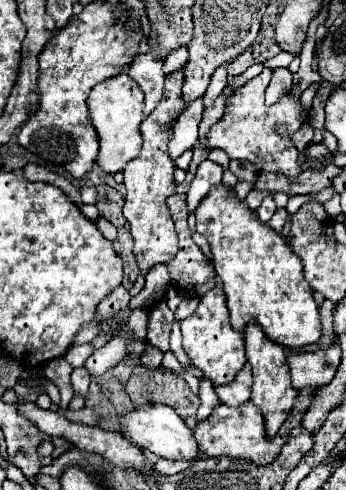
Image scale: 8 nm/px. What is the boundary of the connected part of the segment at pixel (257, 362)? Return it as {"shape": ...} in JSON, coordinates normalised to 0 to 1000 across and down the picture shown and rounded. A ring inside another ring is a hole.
{"shape":[[[720,655],[720,663],[702,676],[702,688],[708,688],[714,737],[731,749],[731,773],[737,773],[731,778],[725,818],[760,839],[766,871],[772,871],[772,892],[795,892],[806,871],[835,851],[835,843],[847,835],[847,822],[853,822],[853,810],[858,810],[858,794],[847,794],[841,769],[835,769],[835,745],[829,745],[824,708],[812,708],[812,704],[789,700],[783,692],[772,692],[772,684],[743,663],[743,655]]]}

